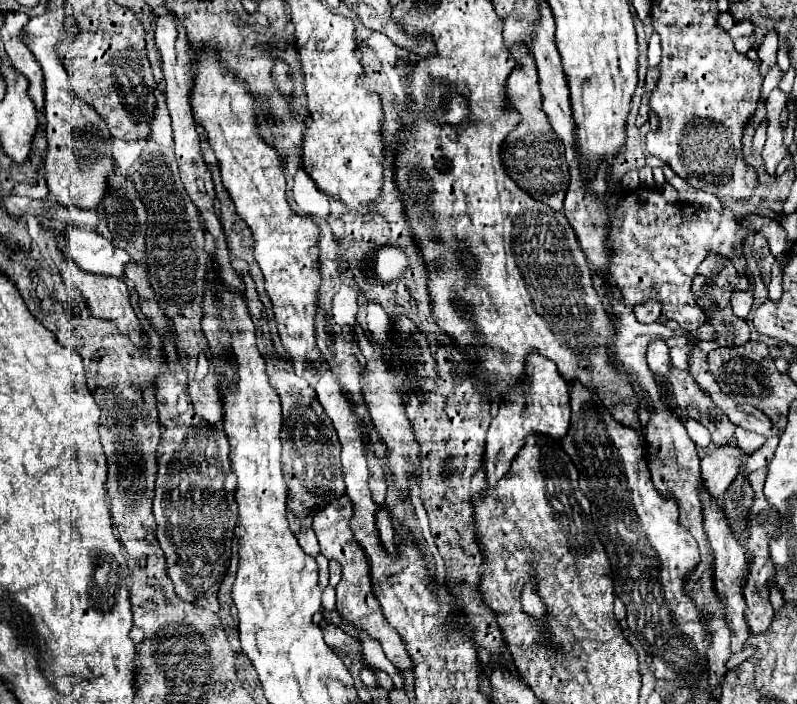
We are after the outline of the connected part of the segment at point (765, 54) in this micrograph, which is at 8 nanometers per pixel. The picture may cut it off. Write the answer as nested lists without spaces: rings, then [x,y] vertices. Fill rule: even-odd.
[[[769,29],[769,33],[763,39],[763,45],[757,51],[759,59],[755,61],[755,65],[761,69],[763,77],[767,75],[767,69],[777,61],[775,53],[777,53],[777,29]]]

